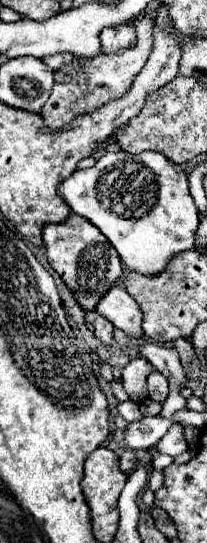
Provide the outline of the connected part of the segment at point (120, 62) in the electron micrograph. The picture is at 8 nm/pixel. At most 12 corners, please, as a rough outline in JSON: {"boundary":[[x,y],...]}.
{"boundary":[[153,19],[137,47],[73,57],[41,109],[49,131],[127,93],[153,47]]}

